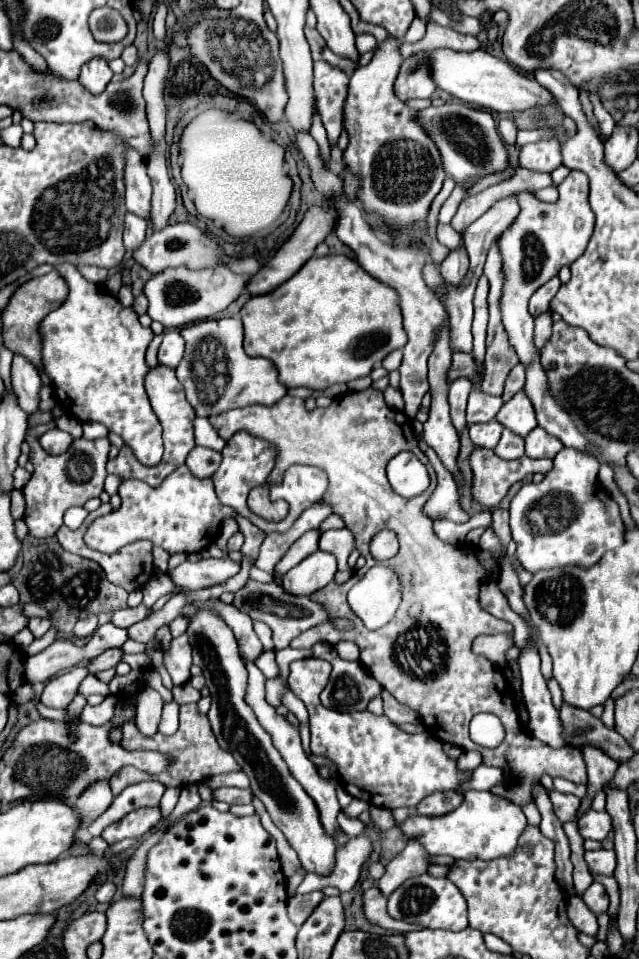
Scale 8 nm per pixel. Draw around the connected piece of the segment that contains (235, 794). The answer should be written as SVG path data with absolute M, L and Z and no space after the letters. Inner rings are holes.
M218 788L214 790L214 800L222 800L226 804L252 804L250 788Z

